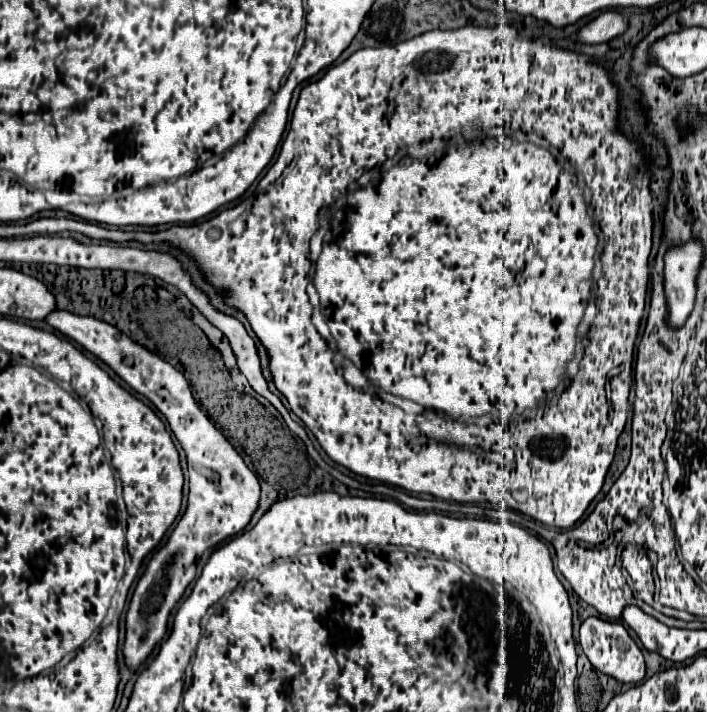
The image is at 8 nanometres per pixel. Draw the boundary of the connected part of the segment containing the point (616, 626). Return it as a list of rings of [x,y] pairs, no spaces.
[[[586,618],[580,626],[580,646],[582,646],[584,654],[588,656],[590,664],[598,672],[612,676],[618,682],[638,684],[646,674],[642,650],[632,640],[632,636],[622,626],[622,622],[610,622],[610,620],[604,620],[604,618]]]

